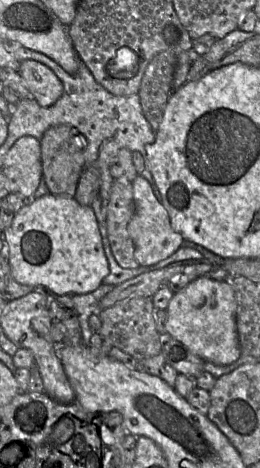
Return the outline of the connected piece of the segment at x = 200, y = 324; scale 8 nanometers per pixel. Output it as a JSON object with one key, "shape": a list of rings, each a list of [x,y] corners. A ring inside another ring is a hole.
{"shape":[[[199,277],[173,295],[166,312],[167,334],[206,362],[230,365],[241,356],[236,328],[236,299],[230,283]]]}

